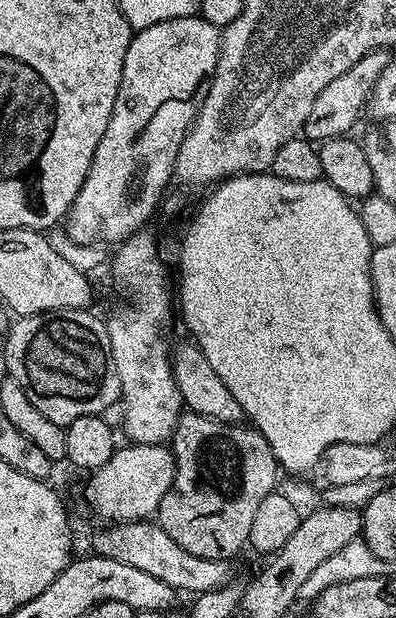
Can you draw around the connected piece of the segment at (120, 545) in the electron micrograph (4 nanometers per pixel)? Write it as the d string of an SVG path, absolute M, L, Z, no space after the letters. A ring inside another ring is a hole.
M154 520L129 521L122 527L107 527L104 533L95 537L94 552L100 557L117 559L117 563L129 563L129 567L138 567L141 571L149 571L149 575L157 575L157 579L169 583L180 594L213 593L223 588L232 580L231 565L217 559L201 559L197 555L189 555L185 547L173 543L170 535Z

